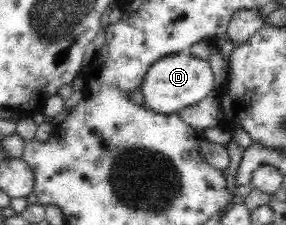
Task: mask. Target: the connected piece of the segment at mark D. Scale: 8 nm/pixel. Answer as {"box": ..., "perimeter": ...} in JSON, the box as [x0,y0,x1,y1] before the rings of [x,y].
{"box":[139,52,217,115],"perimeter":[[[188,52],[162,57],[150,65],[139,87],[143,94],[143,106],[165,115],[178,114],[182,109],[195,105],[204,97],[217,91],[210,62]]]}

